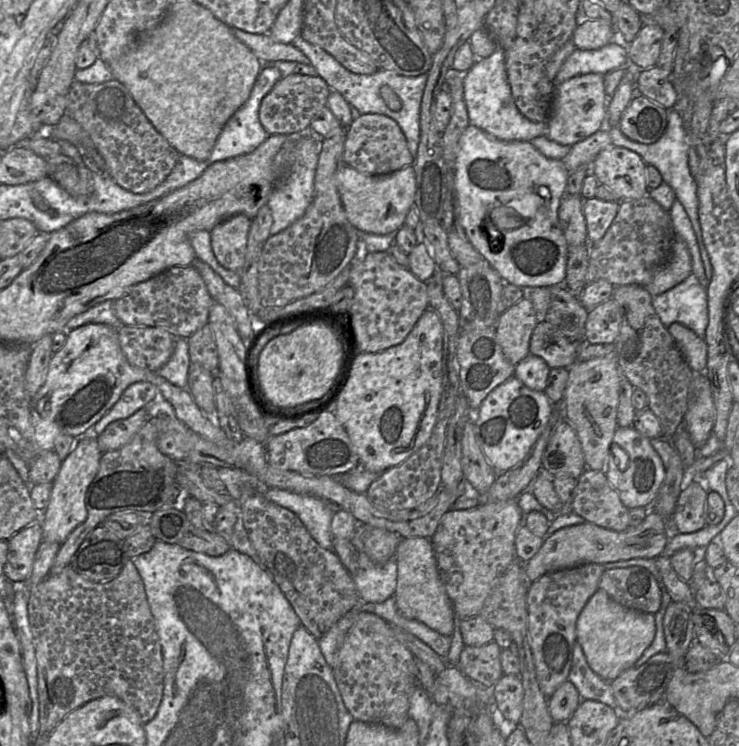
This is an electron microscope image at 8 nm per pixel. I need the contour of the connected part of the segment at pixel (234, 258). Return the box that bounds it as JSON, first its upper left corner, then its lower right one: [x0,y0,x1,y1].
[211,214,251,272]

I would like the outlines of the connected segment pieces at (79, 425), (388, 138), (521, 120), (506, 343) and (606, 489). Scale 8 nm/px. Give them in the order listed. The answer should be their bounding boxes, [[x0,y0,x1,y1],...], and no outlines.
[[32,323,267,474],[343,114,414,176],[464,49,547,141],[495,295,537,365],[570,468,630,531]]

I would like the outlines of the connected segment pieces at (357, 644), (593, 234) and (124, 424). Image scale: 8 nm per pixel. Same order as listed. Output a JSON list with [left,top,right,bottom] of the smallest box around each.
[[333,612,421,729],[583,197,620,244],[97,407,148,453]]

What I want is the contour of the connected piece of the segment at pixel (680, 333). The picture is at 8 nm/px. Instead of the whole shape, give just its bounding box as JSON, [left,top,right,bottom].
[667,322,707,372]

